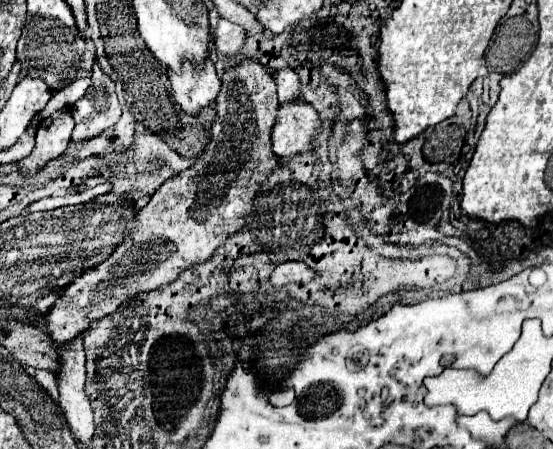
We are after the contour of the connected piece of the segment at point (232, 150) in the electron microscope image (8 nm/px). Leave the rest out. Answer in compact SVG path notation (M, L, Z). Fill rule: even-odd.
M244 59L230 71L222 75L222 91L216 99L218 115L212 123L210 143L206 145L202 157L186 171L174 175L164 181L156 193L150 197L148 205L138 213L138 231L128 235L120 247L116 247L114 255L110 255L104 263L86 271L80 279L62 289L54 307L46 315L46 327L50 331L50 339L56 343L70 341L76 335L82 335L88 325L96 323L96 319L104 319L104 315L112 315L118 307L126 303L132 295L140 295L146 291L154 291L156 287L164 287L172 283L182 271L192 269L198 263L206 263L212 259L214 251L230 237L238 235L246 225L248 215L254 211L254 199L260 185L278 169L280 161L272 151L270 133L276 121L276 113L280 109L276 97L276 81L272 73L252 59Z

